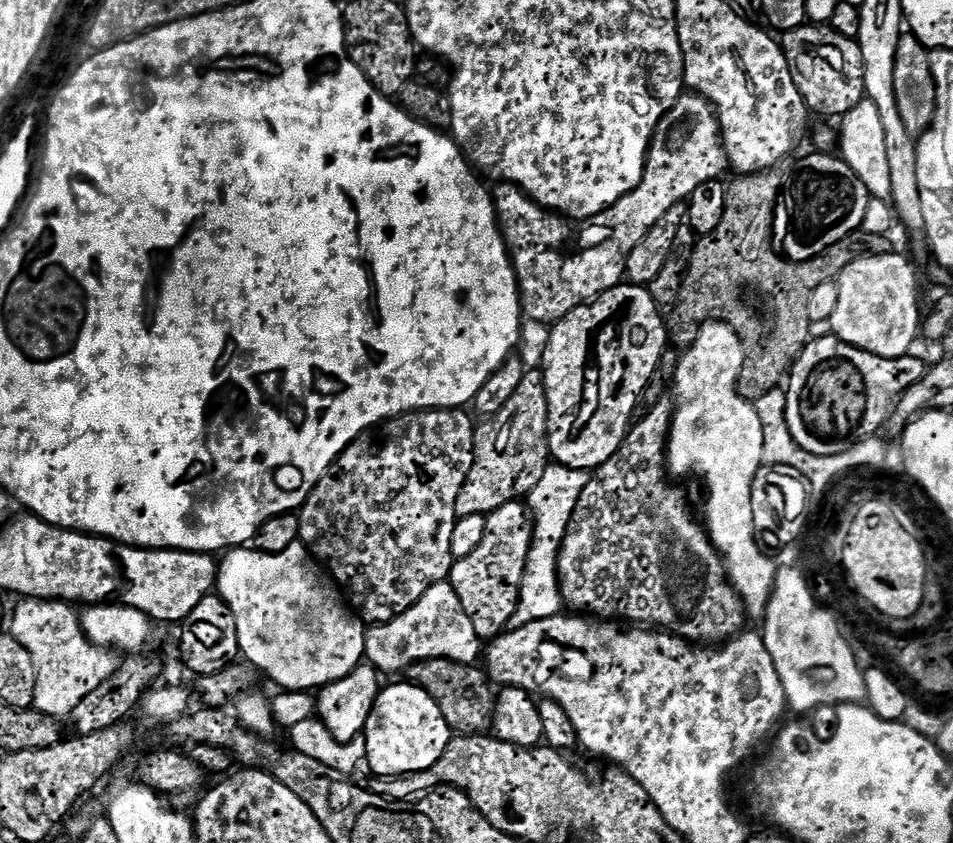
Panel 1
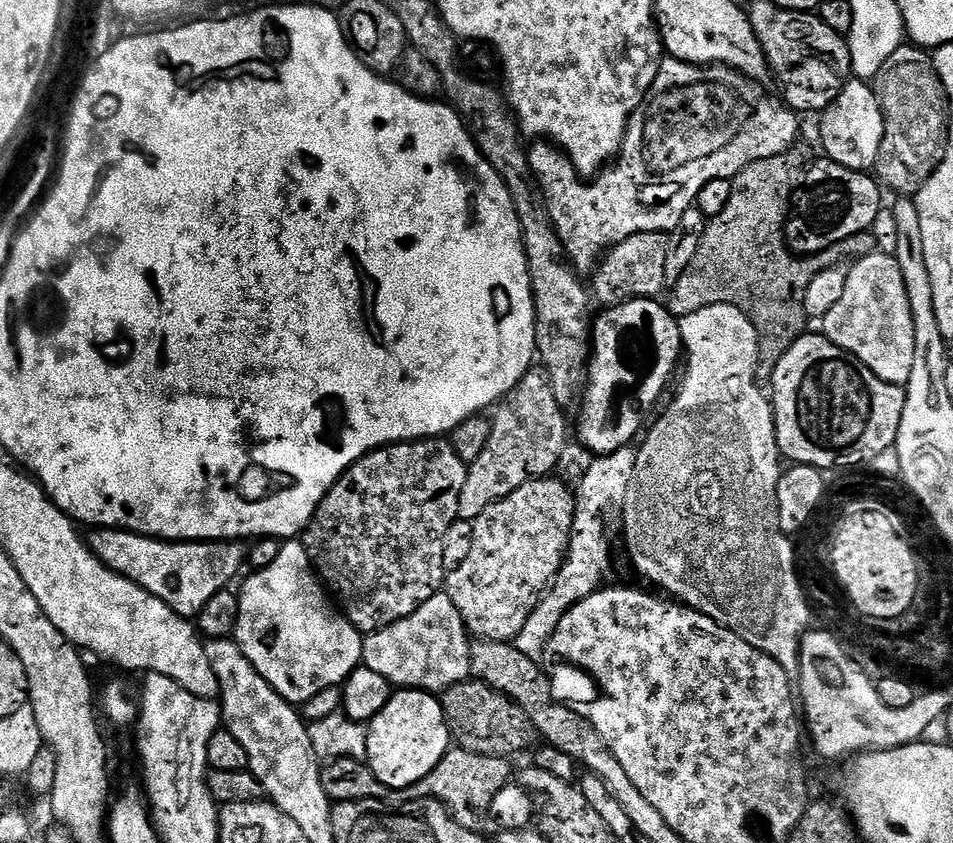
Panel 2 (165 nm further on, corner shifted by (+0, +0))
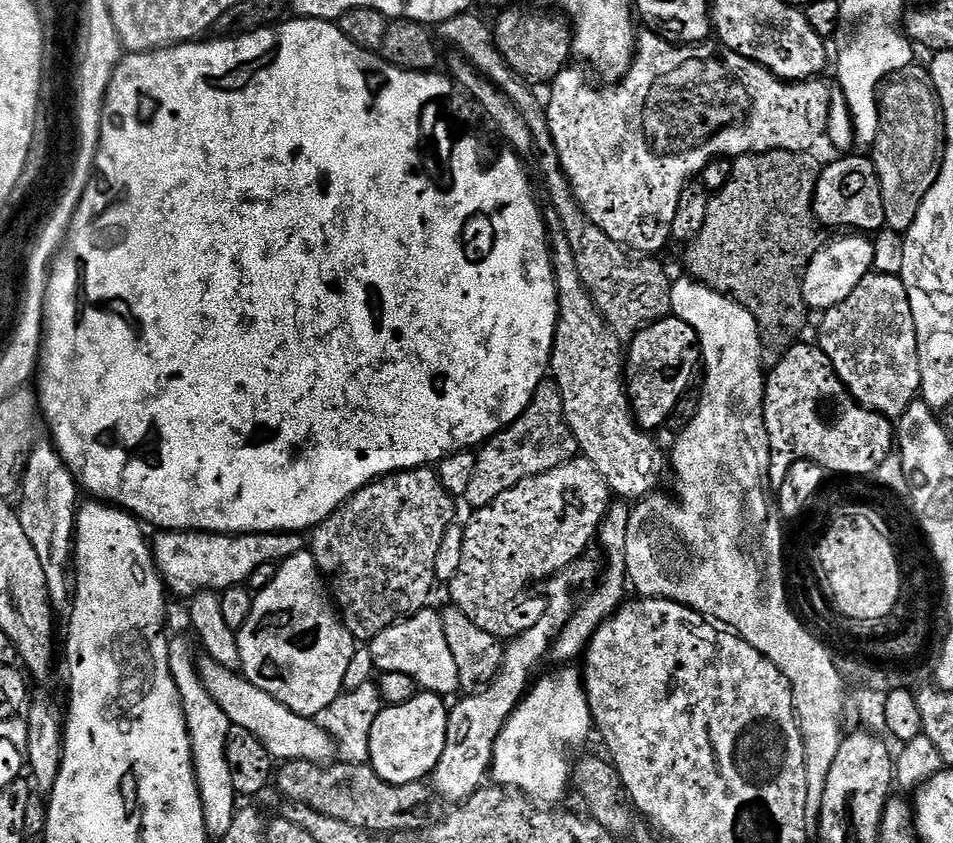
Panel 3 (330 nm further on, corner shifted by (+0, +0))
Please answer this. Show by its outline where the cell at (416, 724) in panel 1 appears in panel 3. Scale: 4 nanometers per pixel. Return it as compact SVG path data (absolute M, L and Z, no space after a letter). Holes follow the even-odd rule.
M425 691L410 698L410 702L381 707L378 718L374 718L374 730L370 730L368 755L378 778L391 784L427 781L438 766L438 758L442 758L442 750L446 750L449 709L445 697Z

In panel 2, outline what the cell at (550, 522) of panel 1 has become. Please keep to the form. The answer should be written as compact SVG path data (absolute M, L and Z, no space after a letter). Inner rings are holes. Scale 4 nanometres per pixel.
M632 446L619 448L608 456L596 456L593 461L593 464L585 470L580 485L575 485L574 488L576 497L574 522L560 573L540 597L514 641L516 648L522 650L526 658L534 661L539 661L543 657L546 642L552 637L554 630L558 630L558 622L562 622L565 614L590 594L600 591L605 583L604 575L612 564L612 548L608 545L608 532L604 529L604 511L611 506L612 500L623 501L628 483L634 478L636 448Z

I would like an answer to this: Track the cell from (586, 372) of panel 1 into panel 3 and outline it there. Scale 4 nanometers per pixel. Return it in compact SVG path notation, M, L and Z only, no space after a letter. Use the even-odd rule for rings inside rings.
M671 314L641 328L631 340L632 345L626 348L626 387L628 401L632 404L632 415L645 430L660 428L671 421L678 402L693 387L692 375L695 372L697 375L702 364L700 340L689 324Z

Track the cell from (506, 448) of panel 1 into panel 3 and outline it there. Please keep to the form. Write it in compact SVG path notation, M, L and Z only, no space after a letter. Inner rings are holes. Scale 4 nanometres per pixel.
M546 378L538 386L538 390L534 390L534 398L523 414L497 436L491 436L476 452L474 475L462 497L463 503L468 503L472 510L485 508L490 502L506 494L506 490L518 486L518 482L529 480L538 474L546 474L577 459L577 456L576 439L562 410L562 394L556 381Z

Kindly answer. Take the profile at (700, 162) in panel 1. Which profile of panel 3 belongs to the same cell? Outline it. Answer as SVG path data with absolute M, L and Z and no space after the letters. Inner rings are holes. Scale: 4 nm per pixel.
M647 30L641 31L638 36L638 43L636 46L636 59L633 60L628 73L622 77L619 82L613 83L611 86L604 86L608 88L595 88L582 73L579 72L575 66L563 68L562 71L554 77L550 82L550 87L547 89L549 100L546 100L546 111L548 113L548 125L550 126L550 138L554 138L554 146L558 150L558 162L562 162L562 170L566 174L566 178L572 187L572 198L580 203L580 209L585 212L590 218L590 222L594 222L594 226L598 226L598 230L602 230L613 240L619 244L624 245L625 249L631 250L636 254L660 254L664 248L664 243L669 243L672 240L672 223L674 222L674 214L678 210L678 198L682 198L682 190L686 185L693 183L699 177L700 173L704 171L705 166L711 160L718 160L721 158L735 158L738 156L751 156L753 152L806 152L815 149L816 143L825 139L825 132L827 130L827 120L830 118L831 106L831 92L832 88L829 85L823 84L823 79L813 78L810 80L801 80L799 82L789 82L780 80L770 70L766 70L760 64L754 63L753 60L742 58L742 54L734 54L734 50L725 48L719 42L705 42L702 44L672 44L669 40L664 40L657 32L649 32Z

